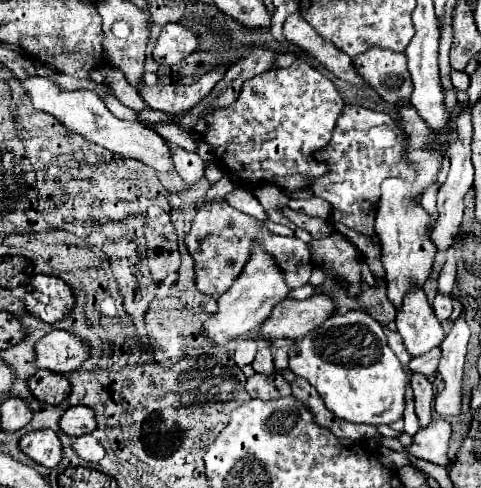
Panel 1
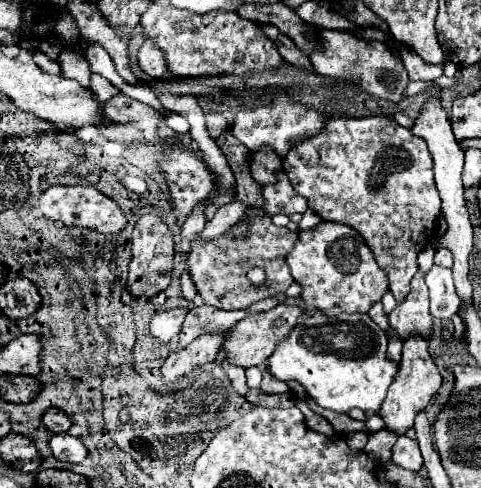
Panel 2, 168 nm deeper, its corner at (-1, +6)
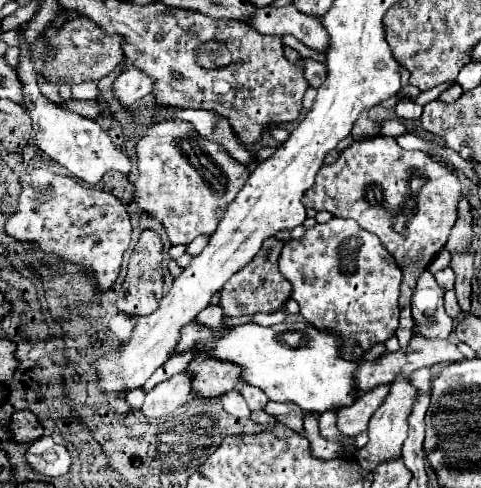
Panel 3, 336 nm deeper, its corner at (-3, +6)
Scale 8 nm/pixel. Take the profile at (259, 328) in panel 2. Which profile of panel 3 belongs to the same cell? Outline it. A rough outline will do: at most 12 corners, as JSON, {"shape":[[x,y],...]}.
{"shape":[[195,356],[193,392],[213,398],[237,388],[239,368]]}

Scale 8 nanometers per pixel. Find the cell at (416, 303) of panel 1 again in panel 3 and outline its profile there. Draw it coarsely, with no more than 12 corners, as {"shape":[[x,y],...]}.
{"shape":[[397,376],[355,454],[367,472],[401,456],[417,388]]}

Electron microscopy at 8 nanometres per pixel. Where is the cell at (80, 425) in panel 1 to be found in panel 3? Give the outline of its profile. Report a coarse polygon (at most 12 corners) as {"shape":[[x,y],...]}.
{"shape":[[31,410],[15,412],[9,428],[17,442],[27,444],[45,434]]}

